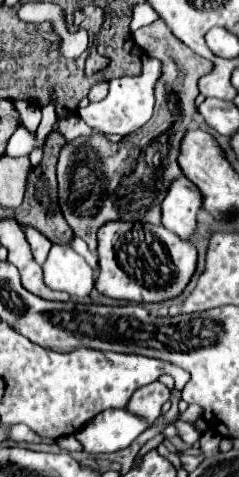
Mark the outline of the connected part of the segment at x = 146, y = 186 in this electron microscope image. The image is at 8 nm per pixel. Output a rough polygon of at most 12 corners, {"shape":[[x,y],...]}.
{"shape":[[157,18],[153,118],[61,150],[59,206],[97,254],[109,220],[161,224],[211,62]]}

